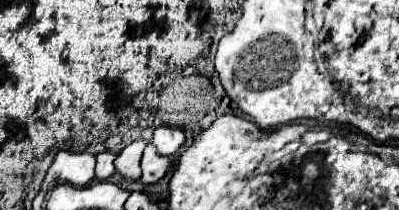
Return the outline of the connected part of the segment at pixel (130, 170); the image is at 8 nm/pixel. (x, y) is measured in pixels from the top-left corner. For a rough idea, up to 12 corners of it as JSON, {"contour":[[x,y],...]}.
{"contour":[[137,139],[119,153],[117,173],[141,177],[147,141]]}

